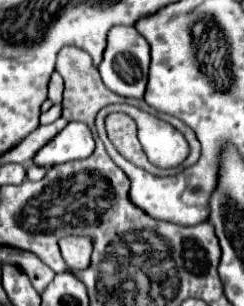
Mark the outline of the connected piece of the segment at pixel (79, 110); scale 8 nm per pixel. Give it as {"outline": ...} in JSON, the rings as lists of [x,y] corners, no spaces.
{"outline":[[[66,46],[58,52],[58,60],[56,60],[56,70],[62,74],[64,78],[64,100],[62,100],[62,116],[70,122],[70,120],[80,120],[84,124],[88,124],[94,132],[94,116],[98,114],[100,108],[108,106],[108,104],[114,104],[114,102],[128,102],[128,104],[134,104],[142,110],[148,108],[148,104],[144,100],[130,100],[130,98],[122,98],[122,96],[116,96],[114,92],[110,92],[102,80],[100,80],[100,74],[90,58],[88,52],[80,50],[80,48],[74,48],[74,46]]]}

